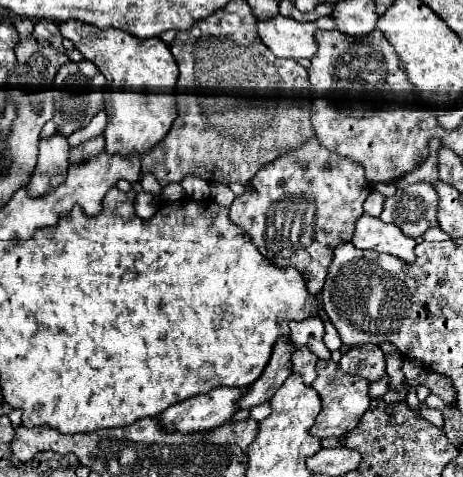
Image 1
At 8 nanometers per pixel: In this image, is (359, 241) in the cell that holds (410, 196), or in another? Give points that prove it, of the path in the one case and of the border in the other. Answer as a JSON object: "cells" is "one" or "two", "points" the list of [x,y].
{"cells":"two","points":[[379,216],[379,219],[382,219],[384,222],[399,227],[399,229],[407,237],[412,237],[413,239],[415,239]]}

